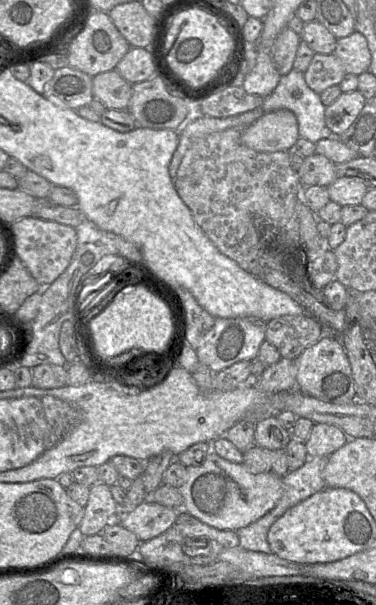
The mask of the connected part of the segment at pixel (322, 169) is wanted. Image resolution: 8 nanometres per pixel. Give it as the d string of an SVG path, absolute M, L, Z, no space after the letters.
M316 153L304 158L298 174L303 187L312 185L328 187L338 178L335 163Z

